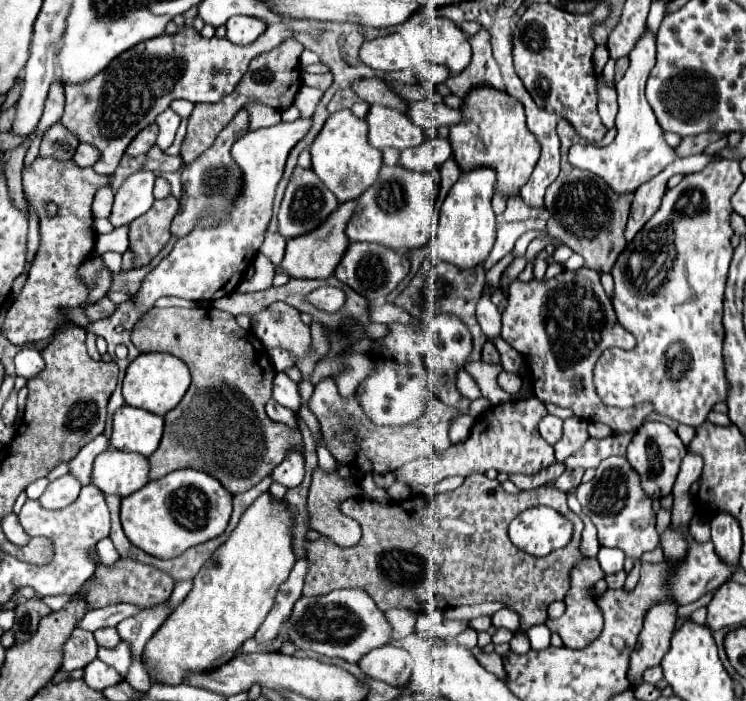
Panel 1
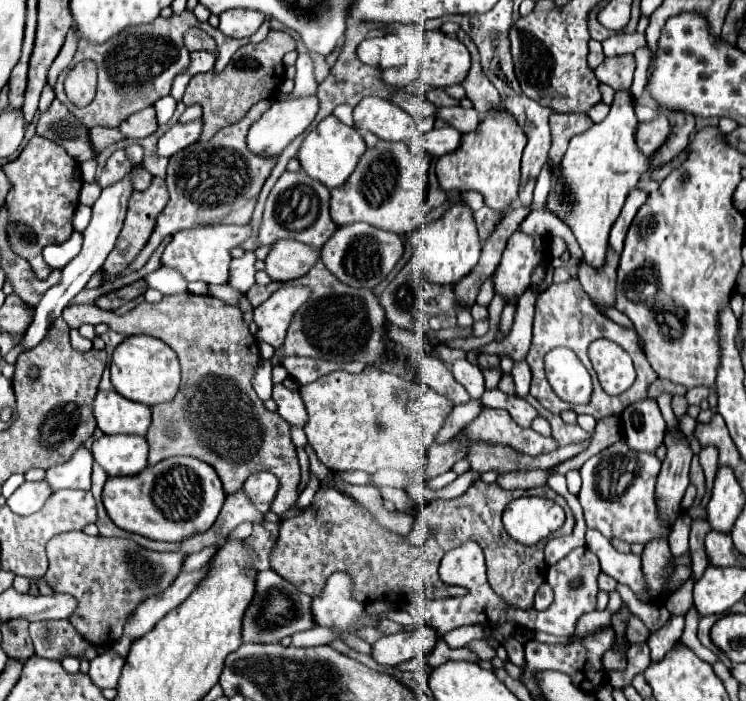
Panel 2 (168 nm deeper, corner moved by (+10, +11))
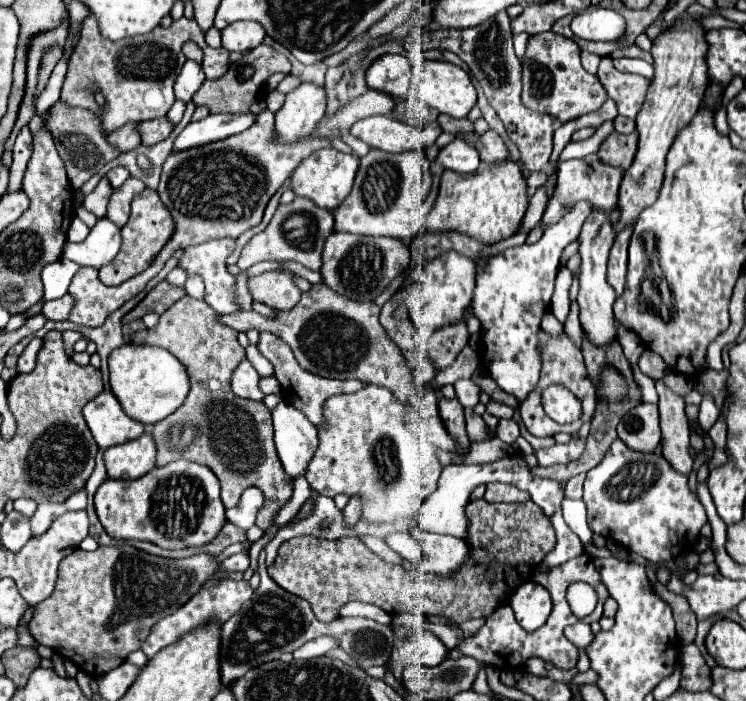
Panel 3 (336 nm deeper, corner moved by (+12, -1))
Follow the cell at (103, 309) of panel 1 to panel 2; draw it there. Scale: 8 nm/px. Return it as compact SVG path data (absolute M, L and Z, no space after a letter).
M138 280L138 282L130 284L130 286L122 286L122 288L114 290L114 292L108 292L108 294L100 296L100 298L96 300L96 306L102 308L102 310L114 310L114 308L126 304L128 300L136 298L136 296L142 294L144 290L146 290L146 284L144 284L142 280Z

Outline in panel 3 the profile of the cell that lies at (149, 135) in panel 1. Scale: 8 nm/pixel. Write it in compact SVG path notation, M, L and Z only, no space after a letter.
M166 116L160 118L160 120L146 120L146 122L140 124L142 144L146 144L146 146L158 144L158 142L166 140L172 130L174 130L174 124Z

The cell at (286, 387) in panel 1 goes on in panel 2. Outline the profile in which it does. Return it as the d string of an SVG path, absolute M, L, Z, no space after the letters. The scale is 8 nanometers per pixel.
M274 384L272 390L272 400L278 404L278 414L288 422L296 426L306 424L306 408L298 392L288 390L284 384Z

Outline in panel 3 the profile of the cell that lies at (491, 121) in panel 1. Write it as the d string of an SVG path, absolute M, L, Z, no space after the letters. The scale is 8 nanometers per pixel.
M516 162L486 164L472 174L456 174L446 170L442 174L440 192L434 208L426 216L426 232L460 232L484 244L496 244L518 234L524 212L528 208L528 186Z

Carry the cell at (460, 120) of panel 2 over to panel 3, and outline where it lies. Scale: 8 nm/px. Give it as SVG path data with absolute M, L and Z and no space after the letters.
M492 130L486 132L482 138L476 132L470 132L470 134L464 136L464 140L472 142L478 148L482 162L500 164L500 162L508 160L508 148L506 148L504 140L496 132L492 132Z

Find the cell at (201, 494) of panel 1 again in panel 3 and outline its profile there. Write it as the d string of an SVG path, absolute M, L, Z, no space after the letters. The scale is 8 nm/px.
M174 460L166 466L156 466L148 474L138 480L104 480L94 496L96 514L104 526L104 530L118 540L146 540L160 548L188 548L208 544L216 538L220 528L226 522L224 504L220 500L220 482L208 466L190 462L190 460Z

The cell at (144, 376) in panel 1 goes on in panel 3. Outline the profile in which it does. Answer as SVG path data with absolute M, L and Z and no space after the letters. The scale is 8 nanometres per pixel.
M128 342L116 348L116 352L110 352L108 368L110 388L120 400L124 412L144 426L152 426L170 416L172 412L176 412L176 408L180 408L180 404L188 396L190 388L188 370L184 370L184 364L180 364L180 360L164 348L138 346Z

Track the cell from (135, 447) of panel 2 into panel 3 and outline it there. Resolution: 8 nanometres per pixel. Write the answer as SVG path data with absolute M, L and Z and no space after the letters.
M150 430L140 438L112 446L104 452L104 464L110 478L136 480L156 466L156 442Z

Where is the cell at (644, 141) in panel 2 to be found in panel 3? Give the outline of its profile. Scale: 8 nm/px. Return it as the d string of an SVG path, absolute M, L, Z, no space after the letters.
M610 132L604 142L598 148L598 156L600 160L604 160L604 164L612 164L616 168L626 170L636 154L636 144L638 144L638 134L618 134L618 132Z

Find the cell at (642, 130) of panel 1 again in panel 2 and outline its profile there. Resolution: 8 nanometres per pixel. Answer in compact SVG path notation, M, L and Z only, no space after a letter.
M616 90L610 114L602 122L594 124L590 130L574 136L568 144L560 172L566 198L558 196L558 186L550 192L548 198L548 208L570 226L584 252L586 262L596 268L604 264L608 232L614 220L620 216L628 192L638 184L640 176L650 170L650 158L642 154L636 144L636 130L640 122L634 108L636 102L630 90Z

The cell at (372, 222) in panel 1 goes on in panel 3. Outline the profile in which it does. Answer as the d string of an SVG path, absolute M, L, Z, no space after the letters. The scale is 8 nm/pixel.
M424 148L400 154L370 150L360 158L352 192L334 210L334 230L366 236L392 236L400 240L414 238L424 232L420 204L428 196L430 186L432 174Z

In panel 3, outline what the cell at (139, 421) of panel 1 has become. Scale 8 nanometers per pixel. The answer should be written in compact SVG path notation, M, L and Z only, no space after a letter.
M100 392L94 400L90 400L84 406L82 416L102 450L144 434L144 426L126 416L112 392Z

